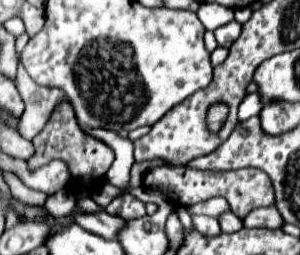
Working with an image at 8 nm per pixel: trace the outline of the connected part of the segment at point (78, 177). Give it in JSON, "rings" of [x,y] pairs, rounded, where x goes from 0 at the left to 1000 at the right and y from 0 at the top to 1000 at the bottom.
{"rings":[[[200,396],[187,412],[187,427],[173,435],[147,506],[107,545],[107,569],[113,569],[113,608],[93,624],[100,671],[120,671],[180,624],[200,624],[227,647],[243,714],[260,714],[267,741],[293,741],[293,749],[313,741],[313,710],[340,702],[380,631],[380,592],[347,553],[333,553],[333,545],[320,545],[300,522],[267,506],[267,490],[247,459],[240,412],[227,396]]]}

